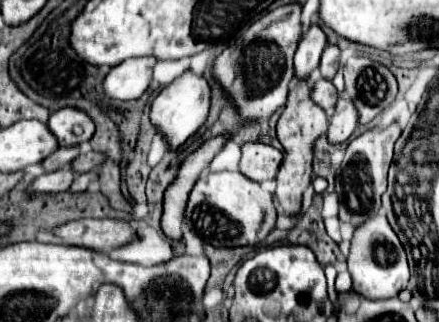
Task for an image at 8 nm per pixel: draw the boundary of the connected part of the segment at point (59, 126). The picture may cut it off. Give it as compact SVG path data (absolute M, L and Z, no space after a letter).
M62 107L50 115L48 121L50 131L58 137L60 147L78 145L84 141L90 141L94 135L94 121L88 113L74 107Z

